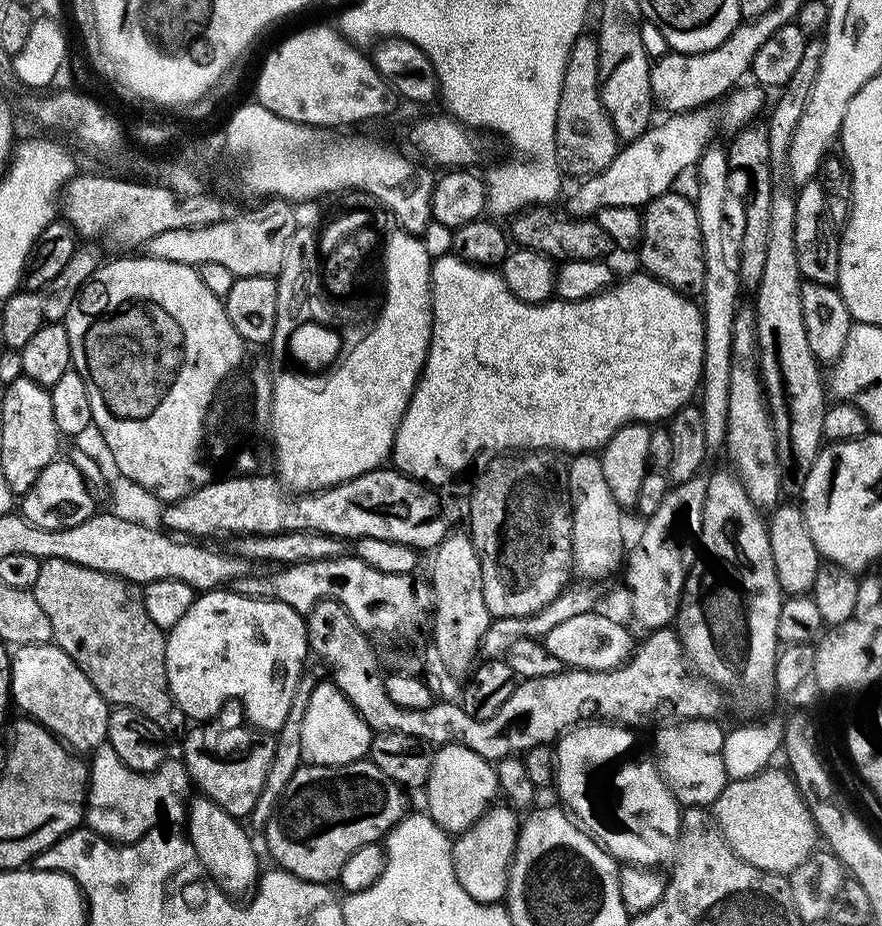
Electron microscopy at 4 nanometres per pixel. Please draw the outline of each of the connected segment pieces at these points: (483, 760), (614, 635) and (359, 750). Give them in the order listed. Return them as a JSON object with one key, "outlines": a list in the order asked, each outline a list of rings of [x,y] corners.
{"outlines":[[[[458,739],[440,740],[431,745],[426,762],[426,770],[418,781],[420,796],[424,799],[423,811],[441,826],[457,826],[471,819],[485,804],[490,789],[494,784],[494,772],[488,768],[489,757],[474,746],[470,746]]],[[[587,614],[559,625],[547,637],[546,647],[567,667],[590,670],[594,674],[619,675],[640,658],[638,656],[646,644],[645,637],[635,632],[627,619],[619,615],[596,615]]],[[[336,682],[325,684],[308,703],[302,742],[305,761],[313,764],[342,764],[345,760],[363,757],[368,750],[374,722],[362,710],[351,691],[347,687],[339,688],[338,685]]]]}

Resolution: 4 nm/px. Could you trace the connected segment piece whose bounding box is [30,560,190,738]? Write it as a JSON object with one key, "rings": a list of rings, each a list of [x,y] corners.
{"rings":[[[61,560],[43,561],[38,570],[38,579],[34,581],[31,594],[45,620],[50,625],[51,643],[57,644],[72,661],[94,682],[94,690],[104,699],[105,705],[125,704],[138,706],[138,710],[150,714],[164,735],[169,738],[183,737],[190,727],[190,721],[184,715],[178,698],[174,698],[174,690],[170,690],[170,682],[166,678],[166,646],[165,633],[154,630],[154,626],[142,614],[142,594],[140,585],[126,582],[126,578],[114,578],[110,574],[102,574],[98,570],[90,570],[86,566],[74,566],[74,562]]]}

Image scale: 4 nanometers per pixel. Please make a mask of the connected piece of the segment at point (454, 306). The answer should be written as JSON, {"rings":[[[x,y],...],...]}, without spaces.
{"rings":[[[445,262],[445,264],[431,265],[432,269],[432,337],[430,338],[430,350],[428,357],[424,363],[422,374],[418,378],[418,384],[412,391],[412,400],[408,403],[404,424],[400,427],[400,437],[398,439],[398,459],[399,463],[410,473],[415,473],[419,477],[423,477],[426,481],[432,481],[433,484],[443,485],[448,489],[468,490],[472,485],[478,482],[478,478],[488,468],[489,464],[494,461],[505,451],[504,443],[508,440],[508,432],[529,432],[532,435],[532,440],[537,444],[539,451],[544,454],[551,454],[553,457],[561,458],[560,456],[576,456],[572,458],[586,458],[590,452],[592,454],[599,453],[600,449],[606,446],[606,442],[610,442],[610,438],[614,438],[614,434],[618,434],[624,428],[638,428],[643,429],[644,424],[647,426],[656,426],[664,419],[675,417],[681,411],[680,408],[692,396],[692,387],[697,387],[698,381],[701,379],[701,353],[702,353],[702,319],[701,319],[701,305],[698,303],[697,297],[691,291],[677,288],[671,281],[664,277],[660,277],[646,266],[639,266],[640,268],[624,268],[621,272],[613,274],[612,278],[601,281],[592,291],[582,298],[574,298],[573,300],[554,300],[551,298],[541,298],[539,300],[531,300],[523,304],[517,300],[511,300],[508,295],[500,289],[495,275],[485,274],[480,271],[472,271],[462,265]]]}

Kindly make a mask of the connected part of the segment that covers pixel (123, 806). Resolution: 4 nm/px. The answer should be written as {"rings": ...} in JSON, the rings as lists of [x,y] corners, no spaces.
{"rings":[[[101,743],[100,758],[94,764],[94,787],[91,792],[91,807],[90,807],[90,820],[96,823],[95,831],[97,833],[109,836],[115,840],[121,840],[123,844],[134,844],[137,840],[146,838],[151,832],[163,832],[165,830],[175,829],[180,826],[180,823],[187,818],[192,812],[192,798],[194,799],[194,791],[191,787],[190,774],[186,770],[186,762],[184,761],[183,755],[179,751],[169,750],[163,752],[163,754],[155,761],[151,766],[136,765],[126,758],[122,758],[122,754],[118,754],[118,750],[114,750],[114,746],[110,743]]]}

